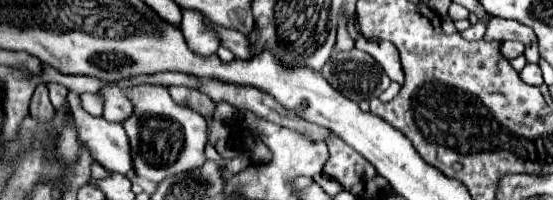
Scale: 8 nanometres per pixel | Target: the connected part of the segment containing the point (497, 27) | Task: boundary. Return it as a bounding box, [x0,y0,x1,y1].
[486,18,536,46]

